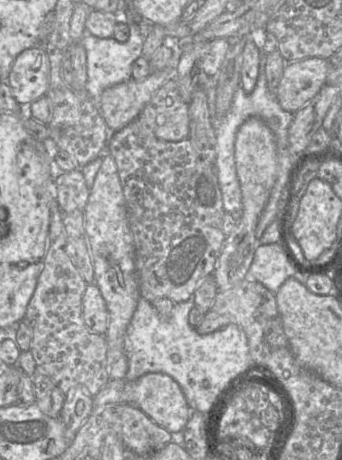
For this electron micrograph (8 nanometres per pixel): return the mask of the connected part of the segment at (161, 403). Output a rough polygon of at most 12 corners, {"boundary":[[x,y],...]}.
{"boundary":[[164,373],[110,379],[93,409],[138,408],[170,434],[182,432],[190,408]]}

